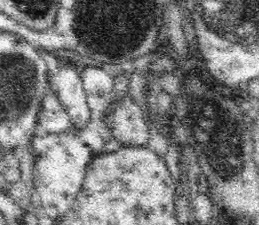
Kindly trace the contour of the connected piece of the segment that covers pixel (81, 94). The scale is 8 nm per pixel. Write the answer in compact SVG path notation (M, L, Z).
M73 64L59 68L56 74L48 74L49 92L55 93L70 114L74 131L84 133L90 129L91 111L79 71Z

